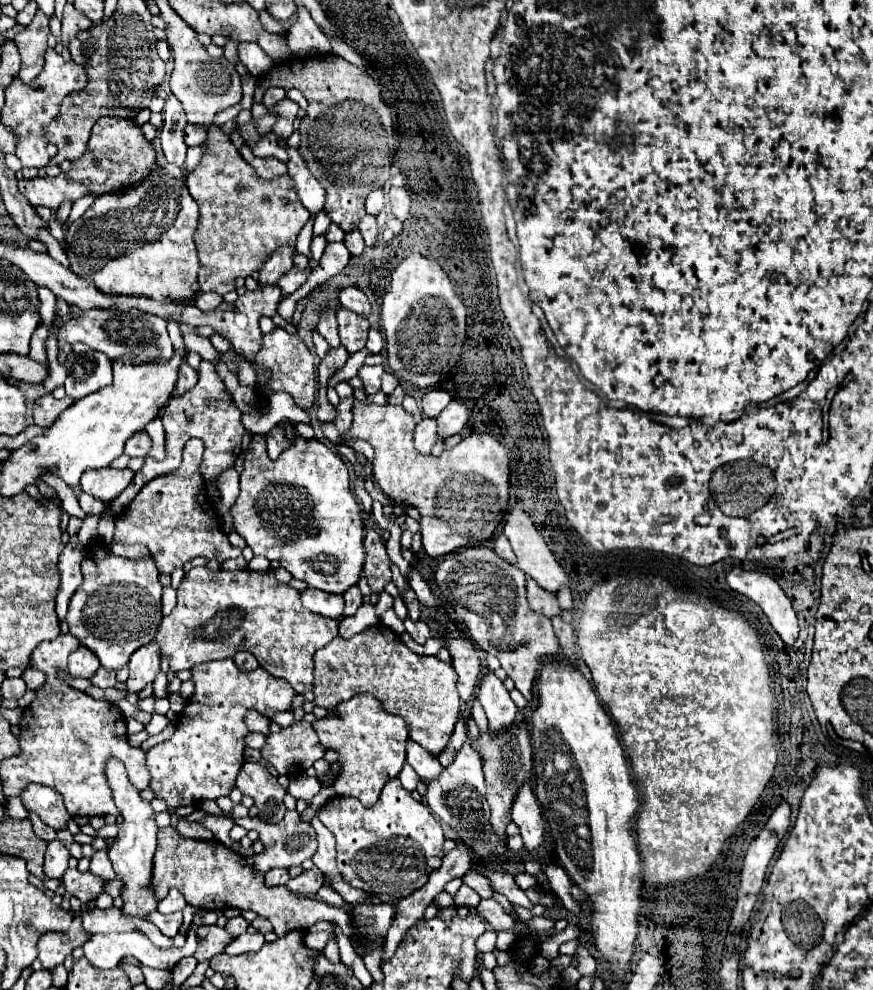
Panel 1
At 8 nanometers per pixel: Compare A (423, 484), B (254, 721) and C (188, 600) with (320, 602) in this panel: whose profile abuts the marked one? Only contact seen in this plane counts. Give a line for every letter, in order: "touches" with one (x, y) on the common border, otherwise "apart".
A: apart
B: apart
C: touches (314, 611)

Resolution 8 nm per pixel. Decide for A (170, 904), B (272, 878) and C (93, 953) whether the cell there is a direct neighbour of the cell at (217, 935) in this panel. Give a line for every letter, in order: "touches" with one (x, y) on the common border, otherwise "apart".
A: apart
B: apart
C: touches (196, 938)

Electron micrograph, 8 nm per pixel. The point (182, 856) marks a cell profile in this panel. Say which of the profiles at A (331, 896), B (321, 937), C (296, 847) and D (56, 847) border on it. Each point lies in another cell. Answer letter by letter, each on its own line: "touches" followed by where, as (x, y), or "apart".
A: touches (328, 902)
B: touches (316, 922)
C: touches (255, 866)
D: apart

